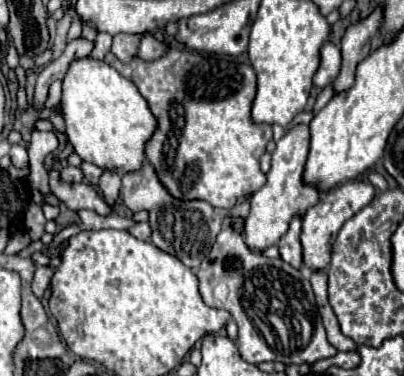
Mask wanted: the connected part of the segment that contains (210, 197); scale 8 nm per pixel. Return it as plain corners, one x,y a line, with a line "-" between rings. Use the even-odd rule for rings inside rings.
170,49
154,61
134,57
130,63
122,63
114,53
108,53
104,61
122,77
130,79
148,101
158,127
148,139
144,155
152,163
158,181
174,199
200,199
216,209
232,209
238,197
252,195
266,183
266,175
260,171
260,155
272,139
272,127
268,123
254,123
250,117
252,101
256,97
256,73
250,65
236,63
226,55
202,55
180,49

